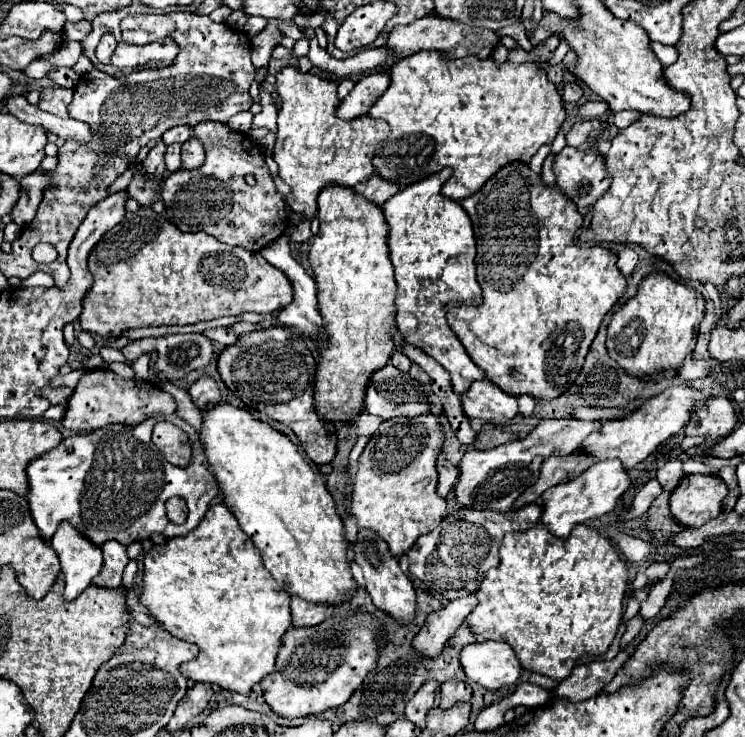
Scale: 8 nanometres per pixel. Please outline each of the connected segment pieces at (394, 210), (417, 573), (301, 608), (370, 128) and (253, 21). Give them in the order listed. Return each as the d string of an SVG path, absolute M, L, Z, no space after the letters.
M450 167L408 185L384 203L384 217L390 225L388 247L396 273L396 323L406 339L430 357L434 357L448 373L456 395L464 395L472 381L486 379L462 343L446 323L446 312L454 304L477 305L482 290L476 279L476 238L468 213L458 201L442 195L444 181L452 175Z
M530 503L516 511L508 509L504 513L494 511L476 511L476 509L458 509L456 513L444 517L440 525L420 535L414 547L406 553L410 561L410 573L424 583L424 589L430 593L440 593L444 599L456 599L468 595L472 587L466 587L468 581L480 581L488 569L498 565L498 547L506 533L526 531L534 527L542 515L540 503Z
M292 597L292 625L294 627L312 627L326 619L326 611L330 605L324 603L308 603L300 597Z
M284 67L276 73L276 93L280 95L280 111L278 111L278 137L274 147L274 161L278 163L278 177L292 187L292 193L286 195L286 203L296 213L304 213L306 217L312 217L316 213L316 197L320 189L326 185L346 185L354 187L356 183L368 179L374 173L372 159L376 153L376 147L388 139L390 127L382 119L372 119L370 115L362 115L356 119L340 119L336 117L336 111L340 107L338 99L338 83L332 79L324 79L314 73L304 73L298 67Z
M250 15L250 17L248 17L248 21L246 21L246 25L244 25L242 29L244 29L244 33L246 33L246 35L254 37L254 35L258 35L264 27L266 27L266 19L264 19L264 17Z

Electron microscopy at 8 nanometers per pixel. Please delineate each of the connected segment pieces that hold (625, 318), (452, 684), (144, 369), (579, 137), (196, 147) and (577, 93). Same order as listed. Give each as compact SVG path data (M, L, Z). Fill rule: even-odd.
M650 273L648 277L642 279L638 285L636 297L628 299L614 315L608 325L608 353L612 359L624 367L630 375L642 377L642 375L656 375L658 371L670 371L670 369L680 369L684 363L684 357L694 351L696 339L698 339L698 327L704 317L704 297L696 289L674 281L672 277L664 273Z
M454 679L444 681L440 691L442 691L442 703L440 703L442 709L450 709L458 701L470 701L472 699L472 689L464 681L454 681Z
M144 353L144 355L140 355L138 359L134 359L134 361L128 361L128 365L134 369L134 373L136 373L136 377L138 377L138 379L148 379L150 353Z
M578 121L578 123L574 123L574 125L570 127L570 131L566 133L568 145L572 145L572 147L584 145L584 143L588 141L592 129L594 129L594 127L592 127L592 121Z
M190 139L182 145L182 167L184 169L196 169L202 167L204 163L204 149L200 145L200 141Z
M576 81L564 83L564 87L562 87L562 99L566 103L576 103L580 97L582 97L582 89L580 89L580 85Z

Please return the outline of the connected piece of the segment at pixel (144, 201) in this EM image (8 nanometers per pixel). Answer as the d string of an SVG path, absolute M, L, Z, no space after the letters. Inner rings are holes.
M128 161L128 169L134 169L138 167L138 171L134 173L132 181L128 183L128 197L136 199L142 207L152 207L152 203L160 201L162 195L160 195L160 187L162 187L162 181L152 177L152 175L146 175L144 173L144 165L140 161Z

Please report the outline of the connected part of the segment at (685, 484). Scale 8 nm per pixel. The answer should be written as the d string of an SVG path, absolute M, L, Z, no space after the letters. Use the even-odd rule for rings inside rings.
M684 475L670 495L670 513L686 529L702 527L716 519L728 497L728 487L714 475Z

